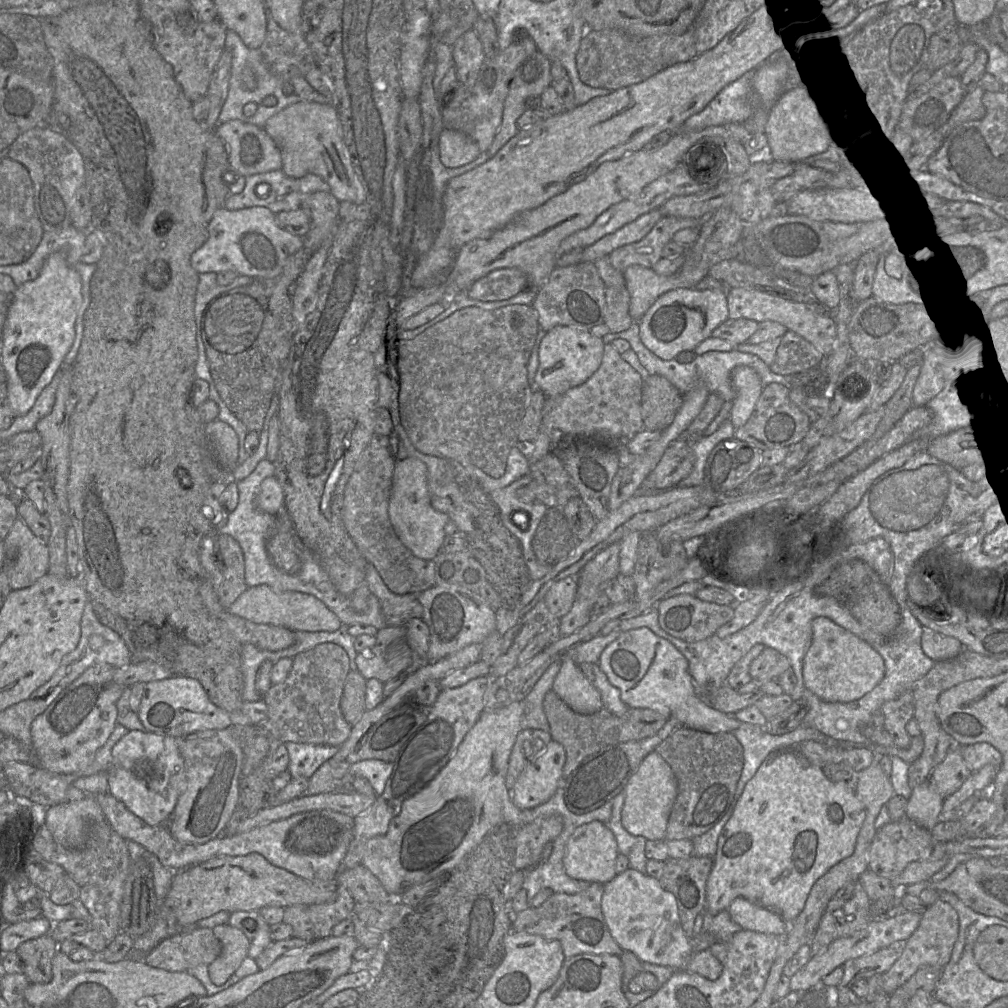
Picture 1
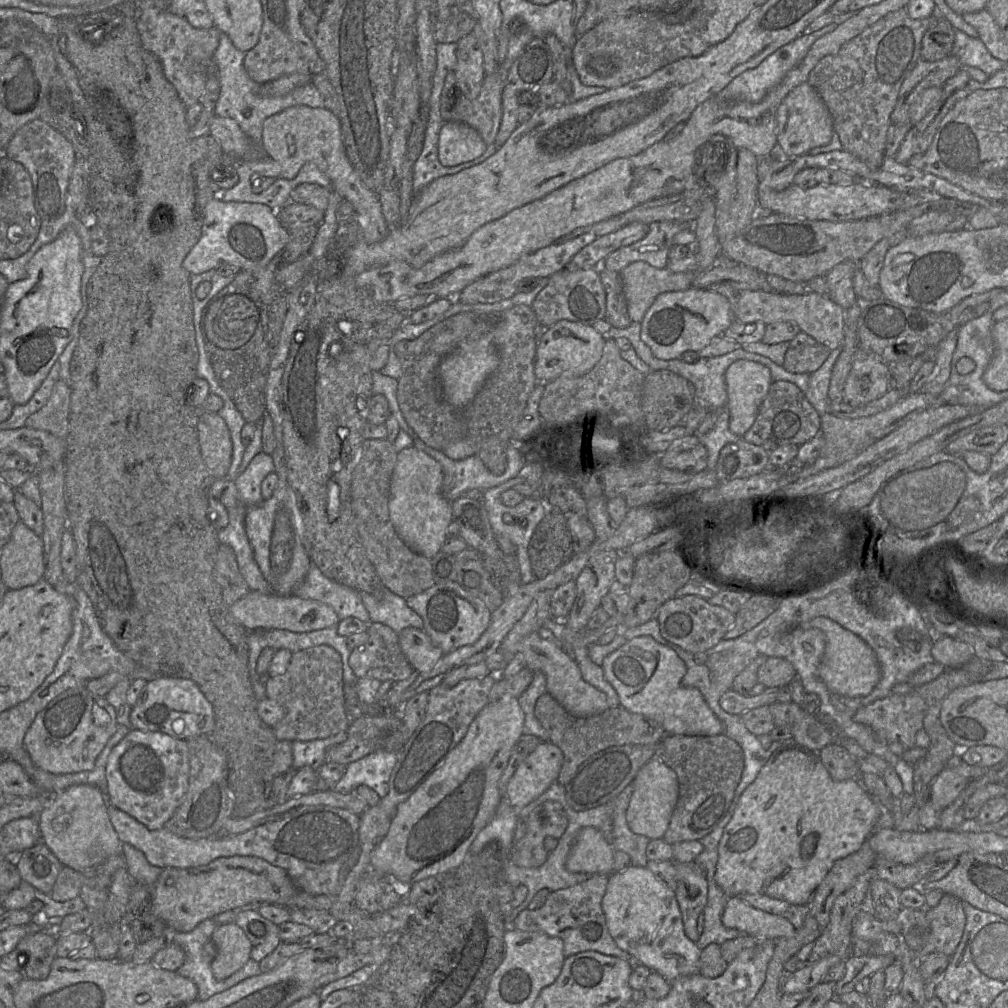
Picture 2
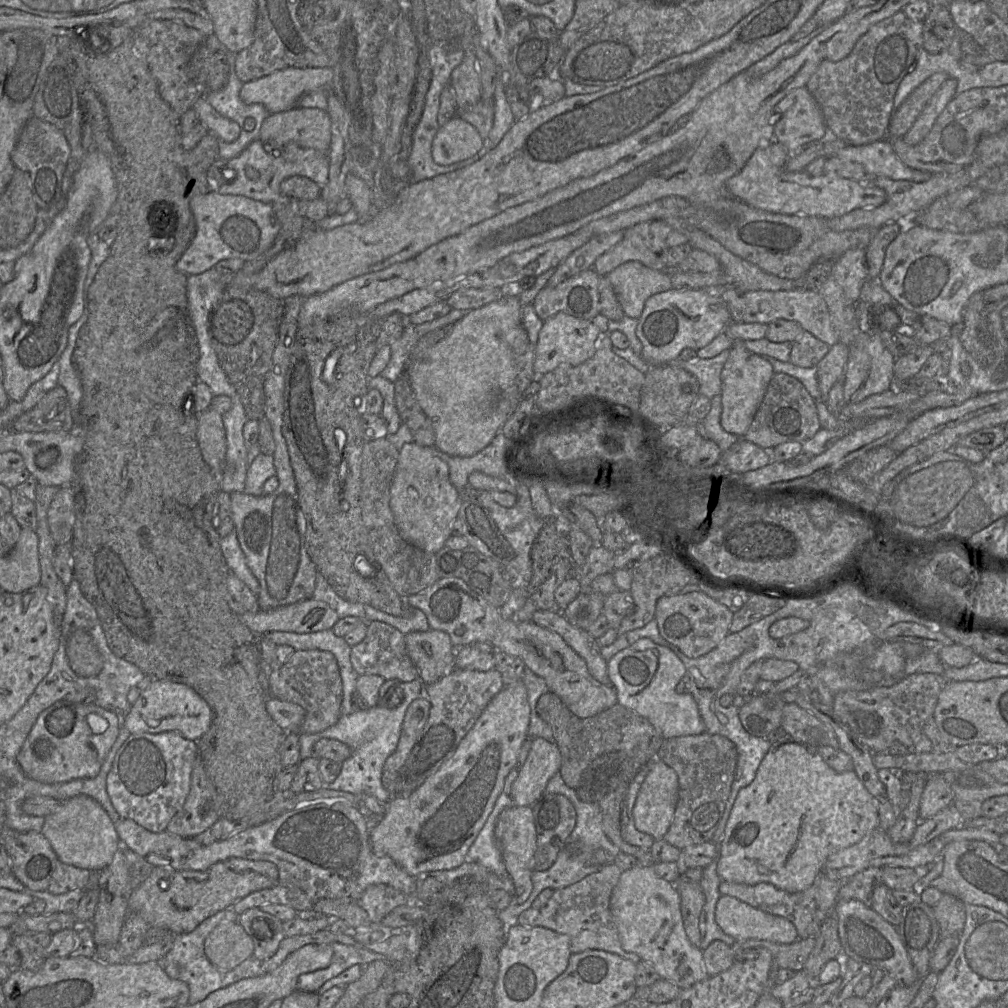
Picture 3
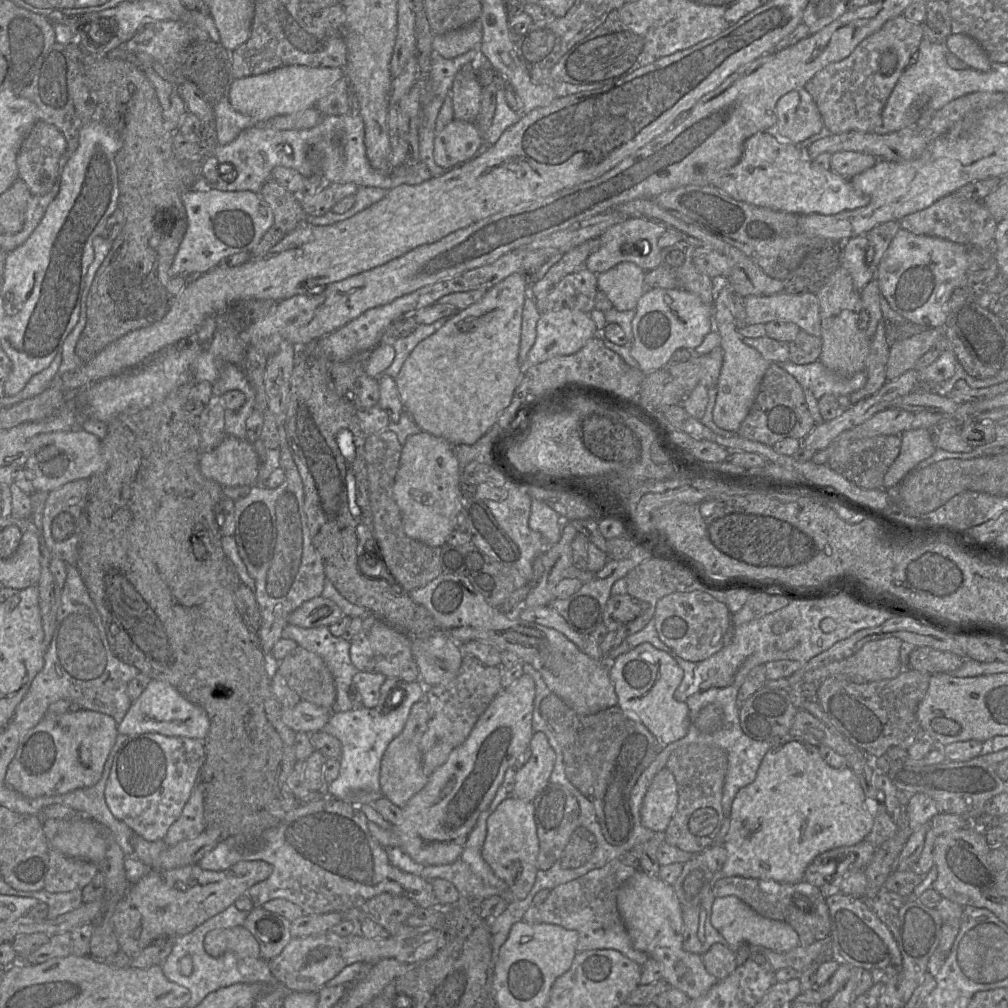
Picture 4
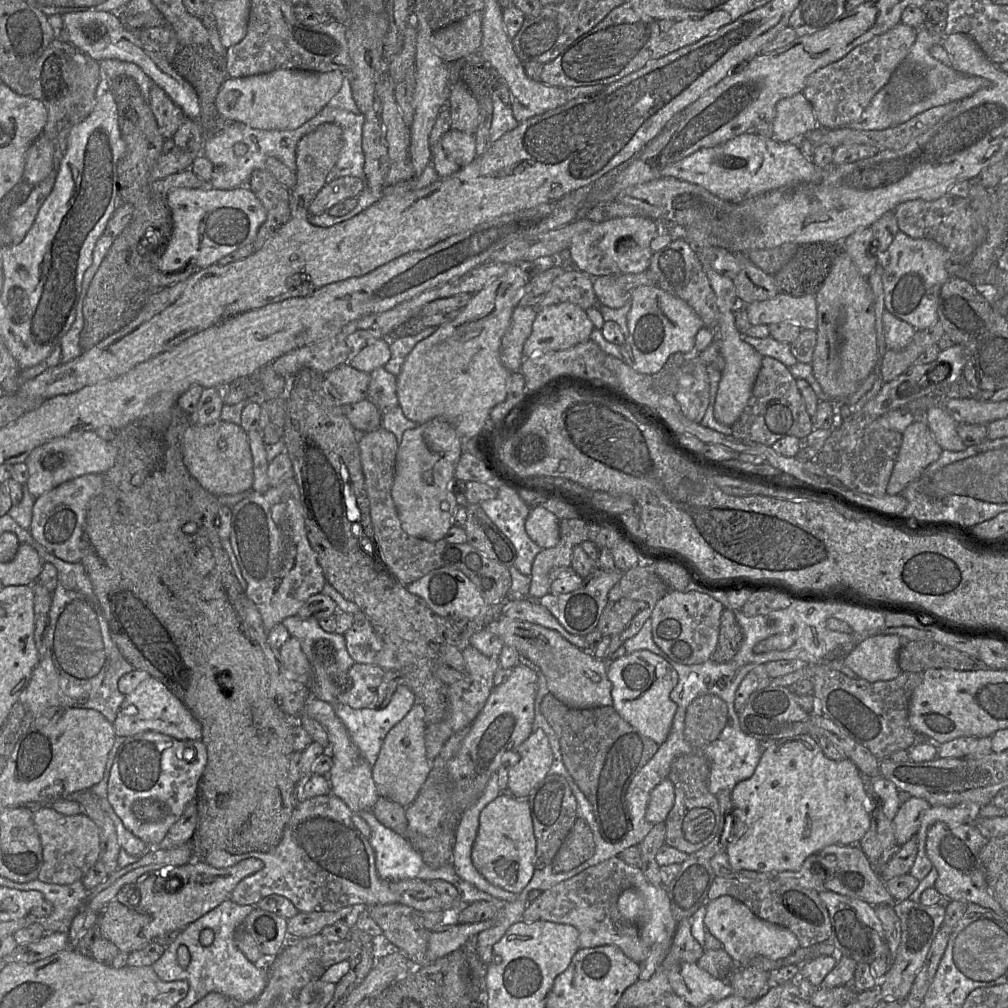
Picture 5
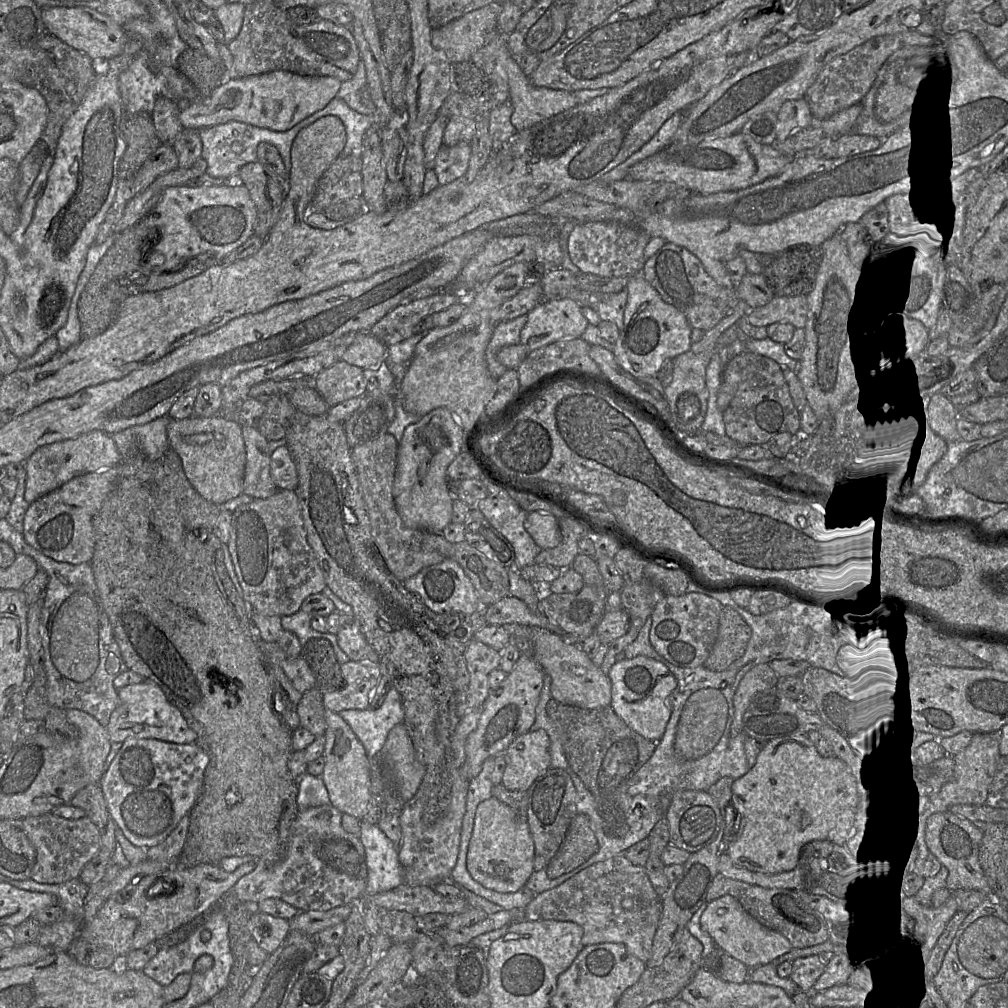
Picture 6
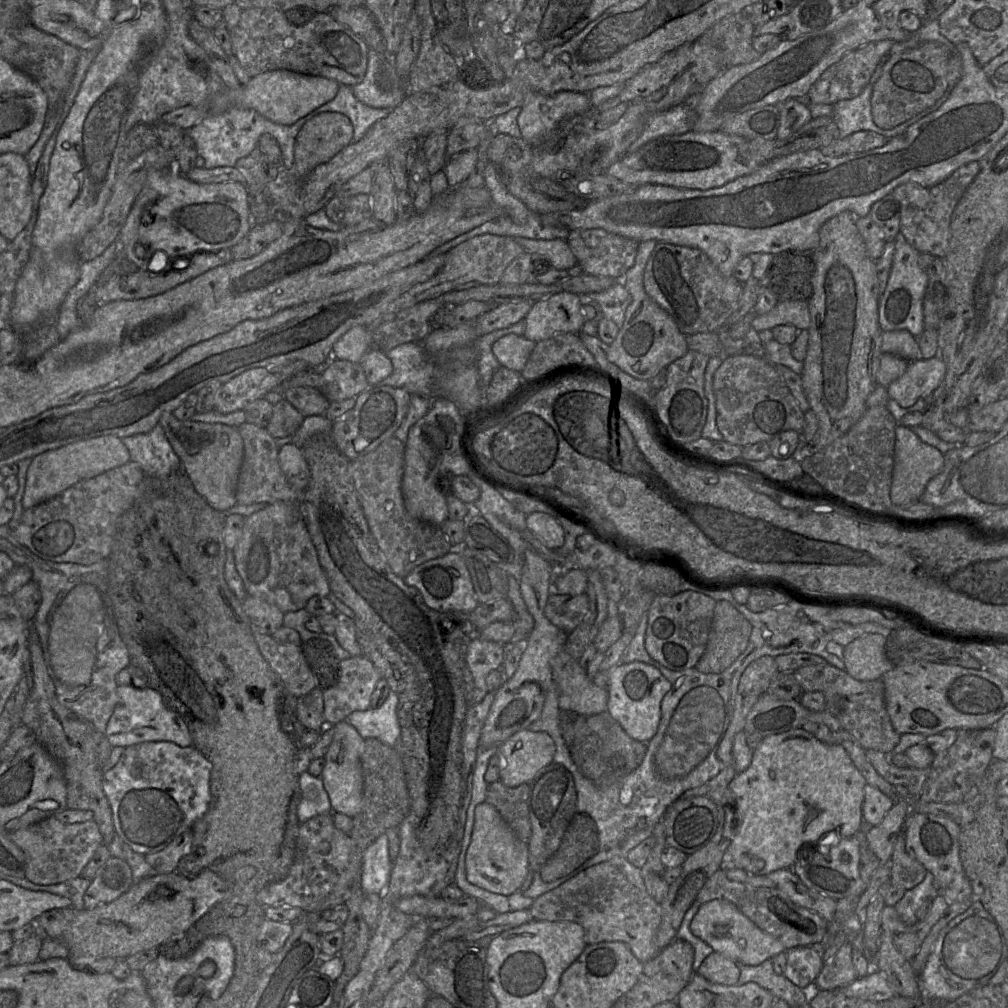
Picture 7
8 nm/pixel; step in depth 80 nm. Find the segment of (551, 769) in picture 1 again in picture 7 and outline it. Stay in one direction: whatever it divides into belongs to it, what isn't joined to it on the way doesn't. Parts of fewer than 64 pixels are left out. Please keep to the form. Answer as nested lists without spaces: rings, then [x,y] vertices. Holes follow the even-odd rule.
[[[524,729],[497,746],[502,759],[499,781],[507,787],[529,784],[535,775],[553,762],[555,743],[546,733]]]

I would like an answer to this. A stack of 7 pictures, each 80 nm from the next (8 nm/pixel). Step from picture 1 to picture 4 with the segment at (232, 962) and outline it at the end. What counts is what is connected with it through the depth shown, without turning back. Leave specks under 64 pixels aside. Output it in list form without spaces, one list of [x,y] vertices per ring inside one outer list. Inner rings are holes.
[[[243,926],[209,931],[203,940],[207,954],[219,957],[232,952],[240,957],[260,958],[260,949],[256,939]]]

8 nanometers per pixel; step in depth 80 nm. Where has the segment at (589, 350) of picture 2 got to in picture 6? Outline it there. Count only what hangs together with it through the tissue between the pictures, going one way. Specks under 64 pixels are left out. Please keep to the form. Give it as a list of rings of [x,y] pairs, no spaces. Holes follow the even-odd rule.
[[[543,300],[527,314],[520,343],[530,352],[557,341],[579,338],[588,325],[576,301]]]

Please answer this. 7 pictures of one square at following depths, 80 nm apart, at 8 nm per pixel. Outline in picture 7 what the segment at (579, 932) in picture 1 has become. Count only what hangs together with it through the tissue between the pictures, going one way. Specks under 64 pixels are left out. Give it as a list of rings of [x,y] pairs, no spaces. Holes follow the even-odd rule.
[[[625,857],[613,858],[593,865],[533,900],[529,908],[532,920],[550,922],[575,922],[584,929],[587,945],[600,942],[624,942],[634,956],[646,963],[659,954],[656,934],[661,922],[661,906],[647,892],[640,868],[635,867]]]

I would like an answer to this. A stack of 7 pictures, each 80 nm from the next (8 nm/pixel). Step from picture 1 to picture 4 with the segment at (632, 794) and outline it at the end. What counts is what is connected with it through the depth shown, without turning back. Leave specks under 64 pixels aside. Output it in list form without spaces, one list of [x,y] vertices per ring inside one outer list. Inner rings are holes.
[[[665,767],[655,775],[645,794],[641,808],[642,825],[656,833],[664,833],[677,803],[677,783],[672,772]]]

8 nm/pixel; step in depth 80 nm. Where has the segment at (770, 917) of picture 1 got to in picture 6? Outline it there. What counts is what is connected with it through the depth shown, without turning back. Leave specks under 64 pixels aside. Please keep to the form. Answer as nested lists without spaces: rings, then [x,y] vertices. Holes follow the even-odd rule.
[[[730,895],[707,903],[700,918],[700,927],[720,951],[737,959],[749,969],[773,963],[776,958],[792,949],[787,938],[759,923]]]

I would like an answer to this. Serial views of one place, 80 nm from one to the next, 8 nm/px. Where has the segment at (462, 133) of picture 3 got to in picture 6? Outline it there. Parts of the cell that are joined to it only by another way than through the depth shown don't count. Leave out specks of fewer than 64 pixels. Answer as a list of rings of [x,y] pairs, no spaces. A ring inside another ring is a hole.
[[[460,142],[455,146],[442,144],[438,150],[433,168],[439,185],[448,184],[464,176],[468,170],[470,158],[470,142]]]

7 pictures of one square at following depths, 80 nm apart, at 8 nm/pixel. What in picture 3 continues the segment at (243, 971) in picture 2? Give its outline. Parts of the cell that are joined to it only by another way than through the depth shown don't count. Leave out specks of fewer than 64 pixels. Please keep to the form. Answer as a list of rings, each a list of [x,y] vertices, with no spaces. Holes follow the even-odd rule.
[[[226,908],[205,919],[193,931],[175,934],[173,946],[161,962],[164,971],[170,978],[187,983],[190,992],[188,1004],[194,1005],[204,1000],[210,993],[242,979],[258,977],[264,974],[262,962],[253,955],[234,969],[223,971],[215,967],[205,954],[204,941],[209,933],[224,921],[238,921],[238,916],[232,908]]]

